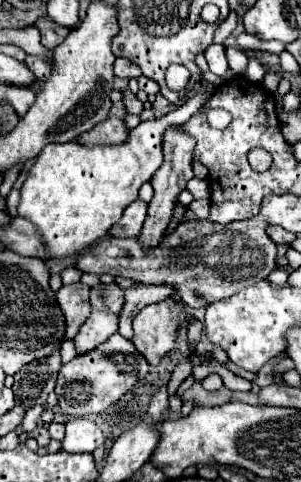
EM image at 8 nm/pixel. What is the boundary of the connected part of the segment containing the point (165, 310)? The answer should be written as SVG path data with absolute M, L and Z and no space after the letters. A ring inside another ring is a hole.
M166 298L162 302L142 308L134 318L134 338L132 344L148 360L148 364L158 364L160 358L174 348L176 330L188 320L184 306L176 298ZM174 312L180 312L180 322Z

